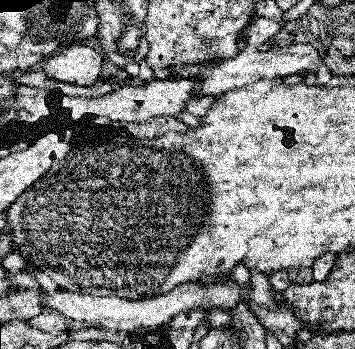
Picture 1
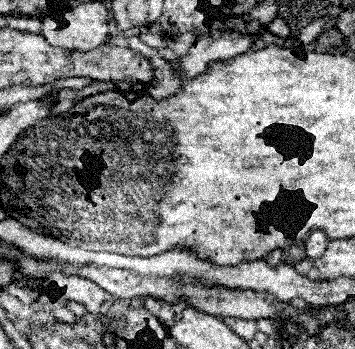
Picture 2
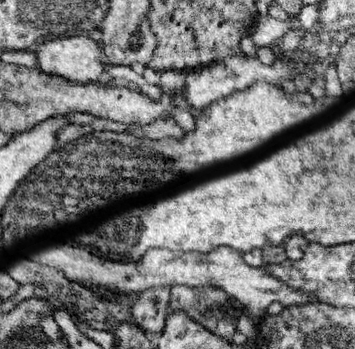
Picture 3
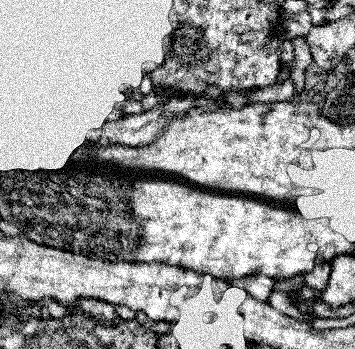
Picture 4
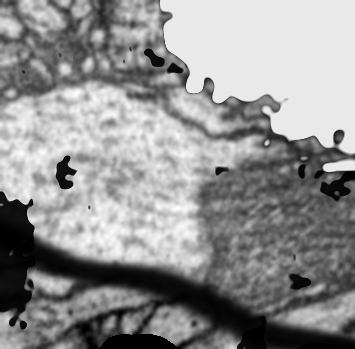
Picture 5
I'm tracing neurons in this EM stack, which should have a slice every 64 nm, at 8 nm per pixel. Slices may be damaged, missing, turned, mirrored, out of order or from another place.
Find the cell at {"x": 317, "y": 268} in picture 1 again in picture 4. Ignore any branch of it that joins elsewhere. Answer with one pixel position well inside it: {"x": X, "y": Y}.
{"x": 319, "y": 278}

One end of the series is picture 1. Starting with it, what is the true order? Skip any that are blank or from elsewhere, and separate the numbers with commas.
1, 3, 2, 5, 4

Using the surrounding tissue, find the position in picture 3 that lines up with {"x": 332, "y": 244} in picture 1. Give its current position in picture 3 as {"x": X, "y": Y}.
{"x": 310, "y": 225}

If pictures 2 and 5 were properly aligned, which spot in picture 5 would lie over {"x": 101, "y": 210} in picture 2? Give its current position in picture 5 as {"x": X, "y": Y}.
{"x": 257, "y": 263}

